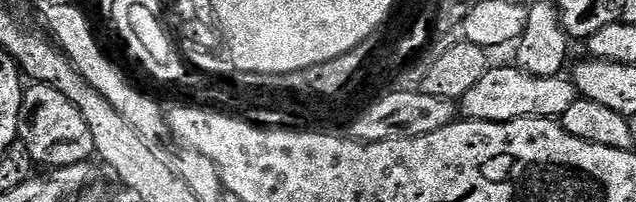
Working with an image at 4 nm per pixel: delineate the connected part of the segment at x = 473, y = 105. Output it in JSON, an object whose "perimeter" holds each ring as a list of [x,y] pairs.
{"perimeter":[[[512,64],[491,67],[467,95],[459,98],[459,109],[470,121],[514,121],[520,117],[560,119],[579,94],[568,76],[533,77]]]}

